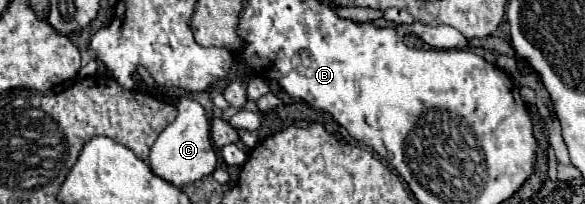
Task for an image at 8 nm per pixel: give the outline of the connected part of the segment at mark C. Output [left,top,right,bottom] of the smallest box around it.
[148,98,216,188]

